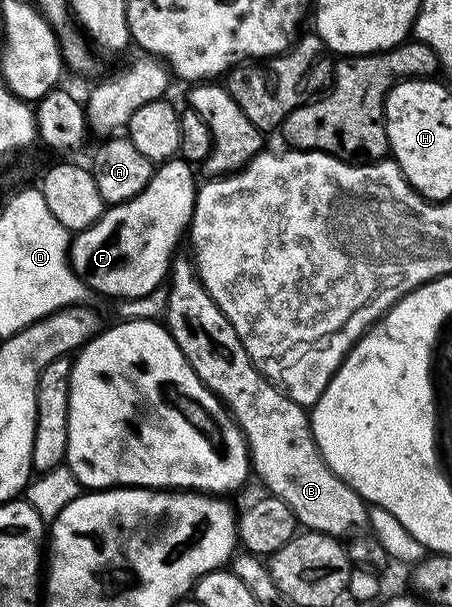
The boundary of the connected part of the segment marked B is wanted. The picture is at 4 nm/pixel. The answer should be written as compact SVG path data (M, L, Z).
M174 257L167 275L169 295L163 322L175 344L191 364L195 376L203 380L205 387L225 405L226 410L237 421L237 427L243 432L245 442L249 446L252 473L261 477L262 484L269 489L266 491L272 497L283 500L283 504L287 504L291 512L295 512L298 523L306 531L329 534L338 540L354 532L364 531L361 529L369 526L367 503L323 460L317 442L313 439L313 424L306 407L295 404L295 400L291 400L273 383L267 381L259 372L259 368L255 368L251 356L247 356L247 348L243 348L243 340L239 340L235 328L231 328L231 320L223 316L223 312L215 304L215 300L211 300L207 288L201 283L196 265L188 257L181 257Z

